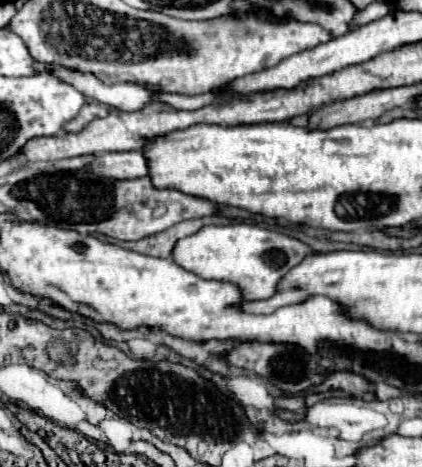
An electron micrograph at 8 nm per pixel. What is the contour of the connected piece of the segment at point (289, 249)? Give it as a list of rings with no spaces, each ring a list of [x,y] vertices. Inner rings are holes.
[[[234,223],[234,225],[208,225],[196,231],[194,235],[178,239],[176,247],[172,249],[172,261],[190,273],[196,273],[202,279],[216,279],[240,287],[240,291],[244,291],[244,299],[268,299],[276,293],[278,279],[284,273],[288,273],[292,267],[296,267],[308,253],[314,251],[308,245],[284,233],[268,231],[250,223]]]

